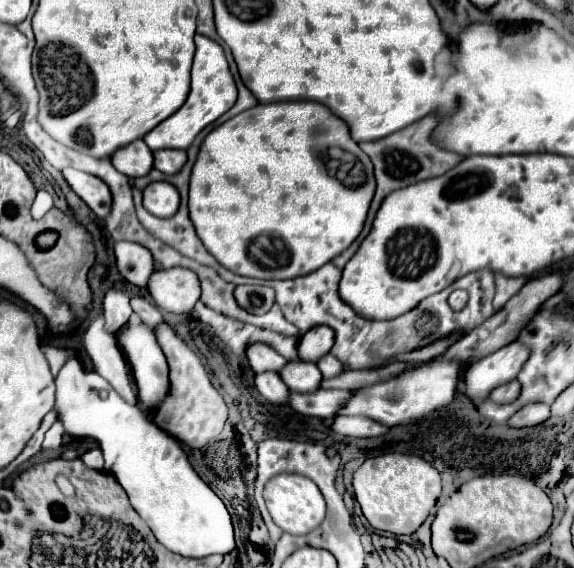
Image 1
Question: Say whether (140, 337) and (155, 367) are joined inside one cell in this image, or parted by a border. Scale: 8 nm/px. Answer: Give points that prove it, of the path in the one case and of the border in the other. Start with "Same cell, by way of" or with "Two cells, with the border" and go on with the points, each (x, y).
Same cell, by way of (147, 352)

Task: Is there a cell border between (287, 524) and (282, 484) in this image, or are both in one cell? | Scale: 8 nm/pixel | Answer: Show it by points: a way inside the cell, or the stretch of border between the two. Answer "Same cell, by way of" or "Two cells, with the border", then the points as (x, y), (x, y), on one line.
Same cell, by way of (274, 485)

